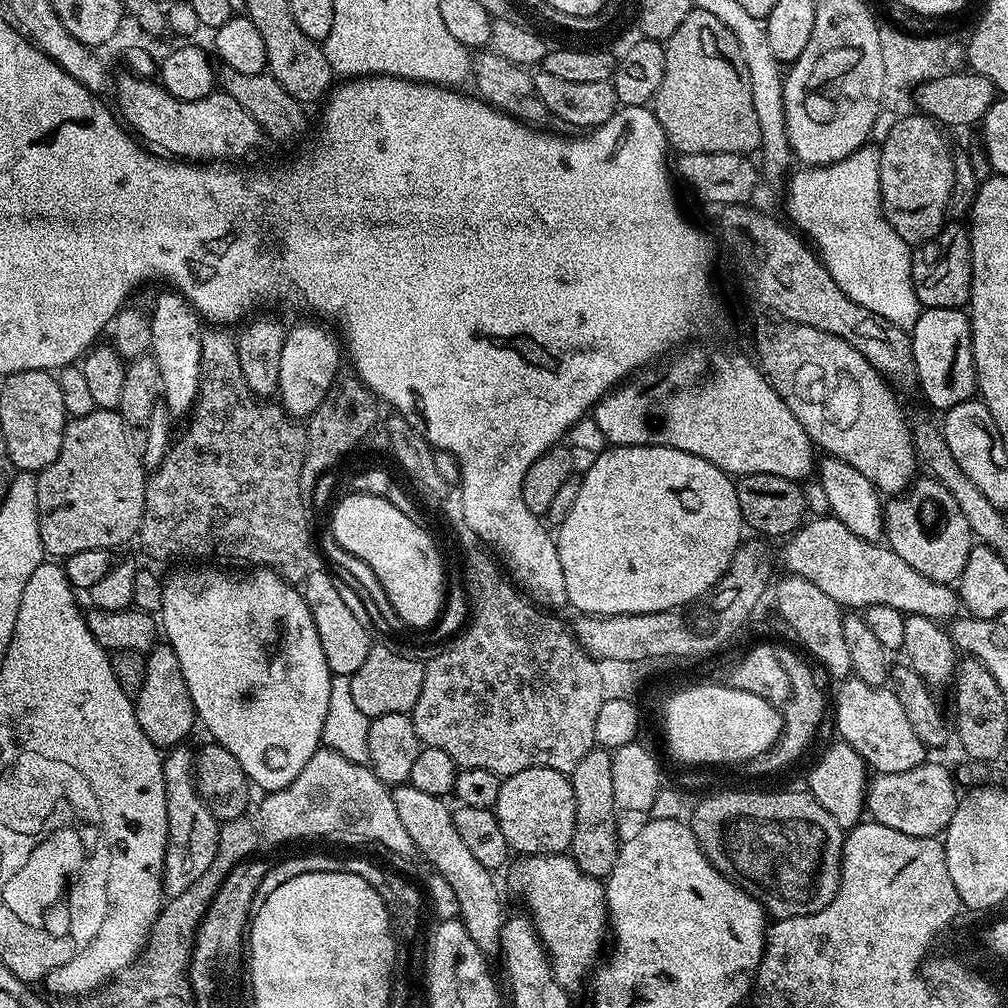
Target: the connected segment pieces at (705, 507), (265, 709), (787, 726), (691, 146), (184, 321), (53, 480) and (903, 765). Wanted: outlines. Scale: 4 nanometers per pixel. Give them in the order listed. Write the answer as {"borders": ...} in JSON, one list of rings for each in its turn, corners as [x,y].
{"borders":[[[[653,444],[608,446],[593,460],[596,461],[589,466],[584,480],[579,481],[578,498],[574,498],[574,506],[570,506],[570,514],[566,514],[566,518],[559,524],[558,531],[554,536],[558,558],[562,562],[562,574],[566,578],[568,604],[576,607],[577,613],[586,616],[634,616],[680,610],[683,609],[683,604],[688,604],[691,600],[698,599],[699,596],[706,595],[705,597],[707,597],[728,572],[734,554],[740,549],[742,537],[745,535],[743,532],[746,532],[742,510],[738,506],[736,480],[718,466],[706,462],[706,458],[686,454],[686,450],[674,450]]],[[[200,566],[197,572],[176,572],[164,580],[164,611],[162,613],[162,632],[166,635],[166,643],[178,654],[178,666],[182,666],[182,678],[186,678],[186,686],[190,690],[192,704],[196,707],[196,715],[201,725],[208,727],[213,741],[222,745],[234,758],[238,758],[238,766],[247,774],[249,781],[261,788],[261,793],[277,792],[290,782],[294,782],[310,762],[310,758],[321,747],[327,707],[330,704],[332,672],[326,666],[326,654],[322,654],[322,642],[318,642],[318,630],[314,630],[314,618],[310,618],[310,610],[306,606],[301,589],[283,580],[277,572],[266,568],[251,570],[232,570],[219,572],[216,566]]],[[[782,646],[776,648],[778,662],[782,662],[782,666],[786,666],[786,674],[790,674],[792,697],[788,699],[787,704],[783,705],[780,736],[775,746],[769,752],[763,752],[761,756],[747,761],[746,769],[748,768],[752,776],[768,776],[771,772],[780,772],[783,768],[790,767],[811,746],[812,739],[815,738],[816,731],[819,730],[820,723],[824,720],[824,696],[820,693],[820,688],[816,685],[811,670],[808,669],[809,661],[799,651],[796,652],[791,652],[790,649]]],[[[693,8],[690,14],[682,21],[682,26],[674,30],[674,34],[664,44],[664,57],[666,58],[666,70],[662,74],[662,86],[658,86],[654,111],[662,130],[666,134],[669,145],[677,148],[677,153],[687,154],[690,152],[739,152],[741,154],[752,154],[760,148],[760,123],[758,113],[754,110],[754,94],[752,93],[752,82],[748,73],[746,62],[742,58],[742,50],[738,46],[738,38],[734,38],[732,31],[724,25],[714,14],[706,14],[706,10]]],[[[167,290],[150,309],[152,321],[152,347],[150,355],[158,362],[162,374],[162,404],[174,415],[183,417],[196,401],[196,391],[200,381],[200,359],[202,358],[201,317],[195,308],[175,290]]],[[[99,408],[85,416],[71,417],[64,425],[62,450],[50,466],[36,476],[38,494],[38,530],[45,553],[52,558],[67,558],[82,554],[82,550],[107,548],[115,550],[119,544],[135,537],[140,531],[144,513],[144,485],[146,471],[141,453],[132,448],[128,441],[129,427],[119,411]]],[[[855,678],[845,679],[841,684],[844,685],[836,696],[839,739],[851,746],[869,769],[877,773],[901,772],[925,763],[925,746],[918,742],[918,734],[914,734],[914,726],[910,726],[910,718],[906,718],[906,710],[891,687],[866,686],[866,682]]]]}

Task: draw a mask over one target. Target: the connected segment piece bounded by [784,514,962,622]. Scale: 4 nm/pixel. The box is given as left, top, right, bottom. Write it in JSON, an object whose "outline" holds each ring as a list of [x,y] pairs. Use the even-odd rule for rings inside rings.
{"outline":[[[831,514],[809,519],[807,523],[796,529],[794,538],[789,539],[787,544],[788,549],[784,552],[787,571],[814,582],[814,586],[830,594],[830,598],[834,598],[834,602],[845,609],[863,610],[870,606],[894,606],[894,610],[899,612],[925,616],[937,622],[948,622],[961,615],[962,605],[955,587],[936,584],[933,580],[918,574],[918,570],[914,570],[914,566],[909,566],[903,558],[898,558],[898,554],[894,554],[892,548],[880,542],[858,538],[858,534],[846,530],[846,526],[842,526],[842,522],[838,522]]]}

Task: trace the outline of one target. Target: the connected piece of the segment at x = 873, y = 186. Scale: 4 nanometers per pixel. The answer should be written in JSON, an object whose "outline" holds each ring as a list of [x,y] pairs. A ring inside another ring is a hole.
{"outline":[[[866,144],[855,151],[850,157],[830,164],[828,166],[821,167],[807,167],[800,169],[802,171],[796,173],[792,182],[784,196],[784,210],[787,210],[790,218],[789,221],[796,225],[798,224],[803,230],[809,234],[814,240],[813,245],[817,248],[818,254],[823,261],[824,265],[827,266],[828,273],[834,278],[836,285],[845,293],[847,296],[854,301],[856,304],[863,306],[864,309],[868,309],[886,318],[888,322],[893,322],[896,326],[904,331],[911,331],[922,311],[922,305],[918,302],[917,292],[914,290],[913,278],[912,278],[912,248],[908,245],[901,235],[894,230],[893,226],[887,220],[887,215],[884,211],[884,204],[881,198],[881,184],[880,184],[880,151],[879,147],[874,144]]]}

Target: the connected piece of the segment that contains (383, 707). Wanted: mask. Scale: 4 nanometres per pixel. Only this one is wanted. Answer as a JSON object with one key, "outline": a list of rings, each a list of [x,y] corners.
{"outline":[[[380,642],[373,643],[370,654],[366,654],[366,662],[351,676],[350,691],[355,705],[369,718],[386,714],[411,713],[418,702],[418,694],[422,694],[422,678],[424,664],[412,656],[403,656]]]}

